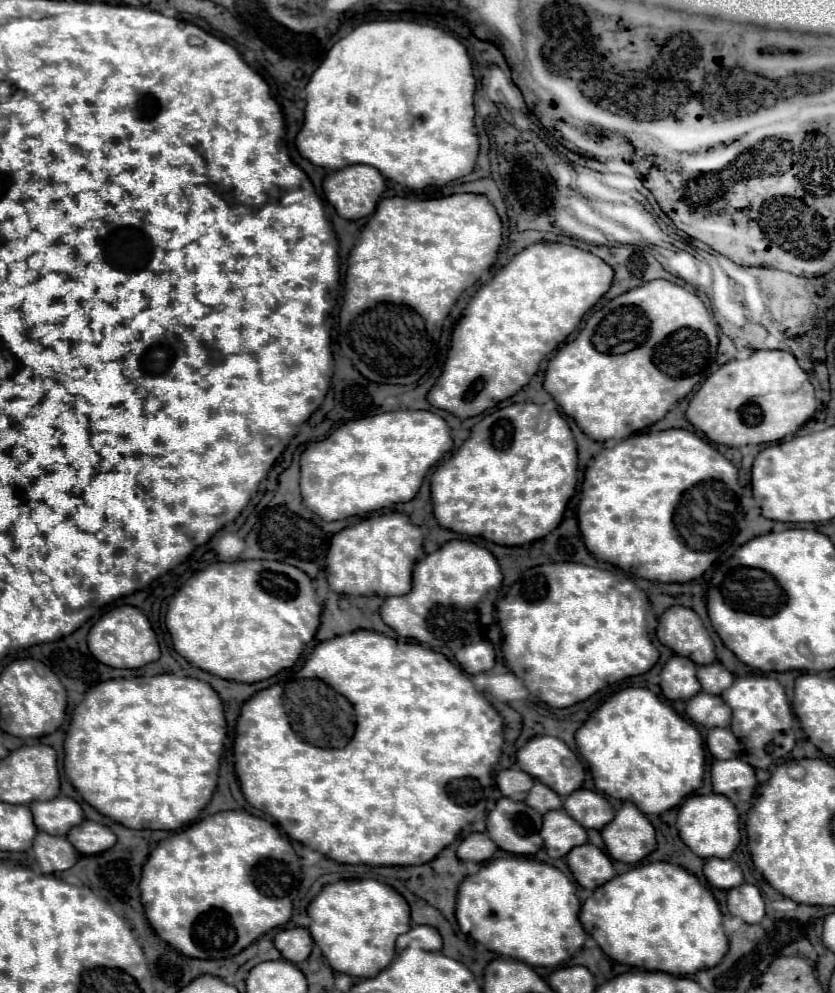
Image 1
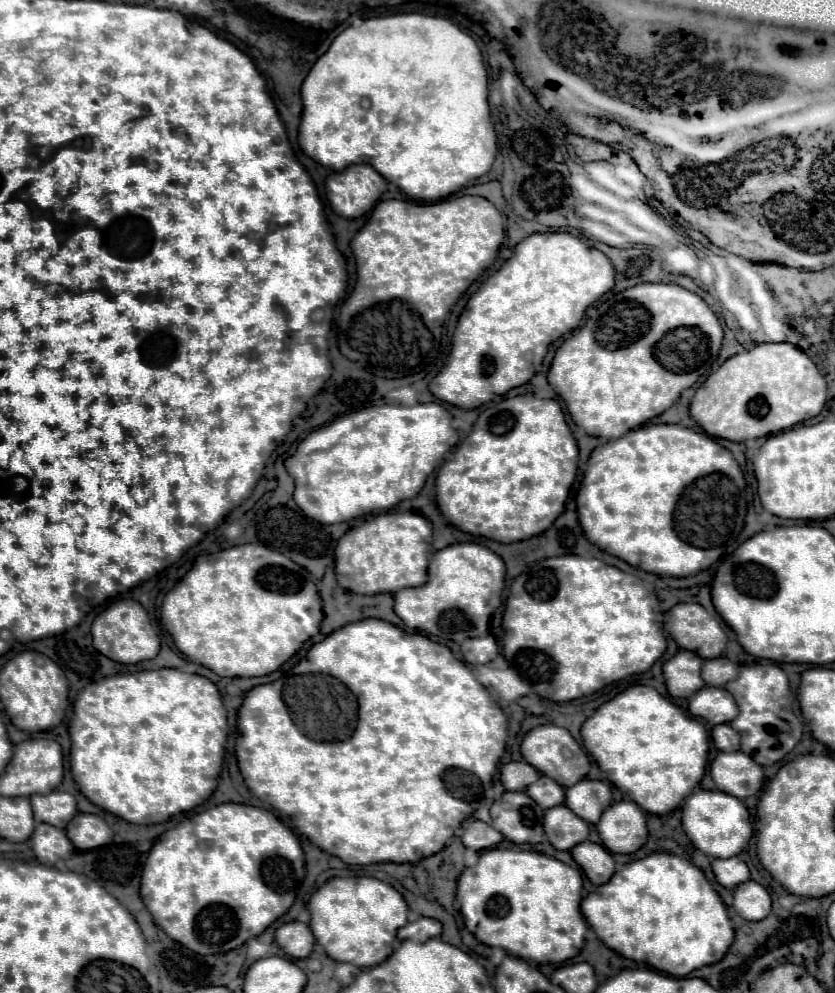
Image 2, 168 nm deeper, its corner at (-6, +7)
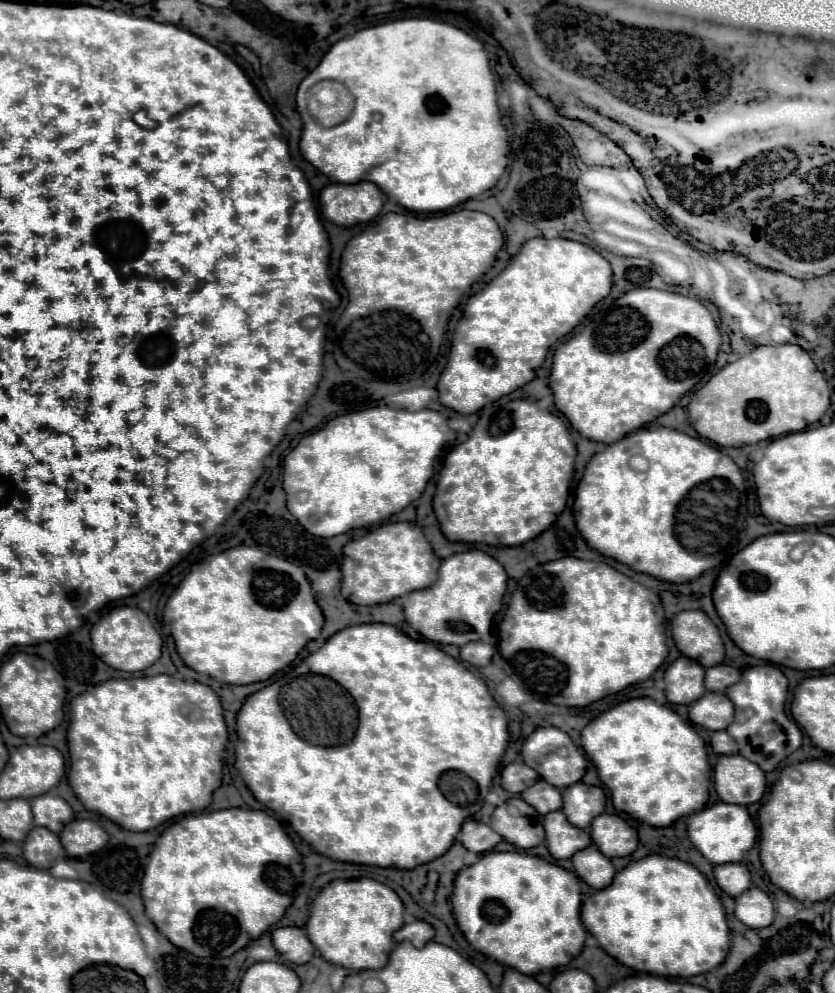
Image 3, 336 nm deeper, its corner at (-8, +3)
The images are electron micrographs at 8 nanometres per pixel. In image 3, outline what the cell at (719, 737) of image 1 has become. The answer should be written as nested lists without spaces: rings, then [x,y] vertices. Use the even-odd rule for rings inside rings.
[[[715,731],[711,735],[711,749],[717,755],[735,755],[737,753],[737,743],[727,735],[727,731]]]

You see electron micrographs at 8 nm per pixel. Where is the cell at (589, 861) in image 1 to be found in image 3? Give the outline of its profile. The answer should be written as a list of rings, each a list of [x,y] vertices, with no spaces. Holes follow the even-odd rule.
[[[595,845],[577,851],[577,855],[573,855],[571,861],[577,875],[593,889],[603,889],[613,881],[615,869],[609,857],[601,855],[601,851],[597,851]]]

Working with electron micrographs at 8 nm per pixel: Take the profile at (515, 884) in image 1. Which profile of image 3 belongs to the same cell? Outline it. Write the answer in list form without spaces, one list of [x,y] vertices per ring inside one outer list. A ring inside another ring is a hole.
[[[489,851],[481,855],[481,861],[469,865],[459,871],[455,877],[455,895],[453,915],[457,919],[459,929],[471,947],[491,959],[519,971],[525,975],[537,975],[547,969],[557,969],[575,959],[585,943],[585,927],[579,919],[581,909],[581,889],[579,879],[557,867],[547,863],[545,859],[519,851]]]

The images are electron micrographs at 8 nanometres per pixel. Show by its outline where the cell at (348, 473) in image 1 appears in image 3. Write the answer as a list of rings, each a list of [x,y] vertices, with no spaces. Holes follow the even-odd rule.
[[[371,407],[335,417],[323,429],[305,435],[285,457],[283,491],[287,495],[287,509],[289,513],[297,513],[295,519],[305,531],[325,539],[385,521],[389,515],[403,511],[411,501],[421,497],[429,477],[433,475],[435,457],[453,441],[455,431],[449,429],[447,419],[431,409],[415,413],[393,407]]]

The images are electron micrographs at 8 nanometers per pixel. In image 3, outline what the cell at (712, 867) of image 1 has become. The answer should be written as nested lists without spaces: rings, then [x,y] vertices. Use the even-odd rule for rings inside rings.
[[[725,863],[721,867],[715,867],[715,879],[717,885],[731,897],[739,897],[751,887],[749,869],[741,863]]]

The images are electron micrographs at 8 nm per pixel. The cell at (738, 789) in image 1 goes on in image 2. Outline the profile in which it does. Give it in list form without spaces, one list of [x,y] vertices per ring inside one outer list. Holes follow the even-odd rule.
[[[741,751],[719,753],[715,757],[715,761],[711,763],[711,777],[713,777],[719,791],[727,791],[729,795],[735,795],[739,799],[759,793],[759,789],[763,785],[763,769],[749,755],[743,755]]]

